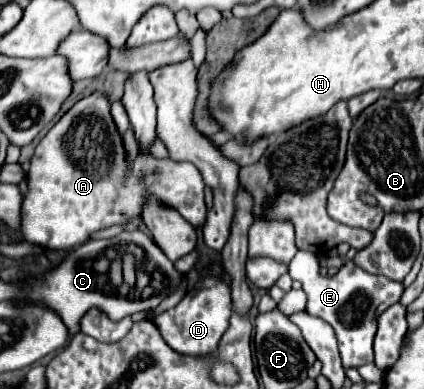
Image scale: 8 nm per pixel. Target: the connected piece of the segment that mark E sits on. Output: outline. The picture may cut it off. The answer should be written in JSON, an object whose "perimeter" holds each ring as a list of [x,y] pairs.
{"perimeter":[[[296,252],[290,262],[290,276],[292,280],[302,282],[302,290],[308,296],[306,312],[310,316],[322,318],[328,322],[338,338],[338,348],[342,354],[344,368],[358,368],[362,364],[372,362],[372,342],[378,328],[378,316],[392,304],[396,304],[404,292],[402,282],[388,280],[386,276],[368,274],[362,268],[354,266],[352,260],[344,260],[342,268],[334,276],[322,276],[318,272],[318,264],[314,254],[310,252]]]}

